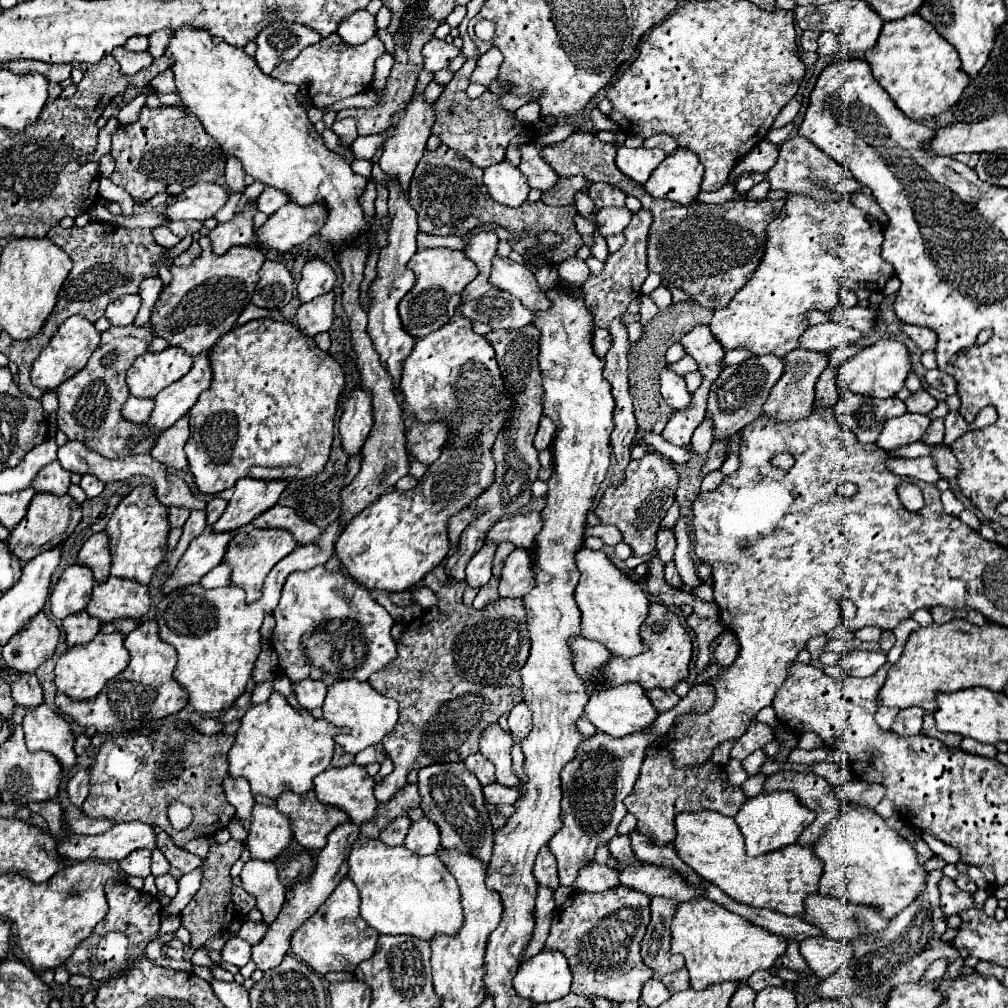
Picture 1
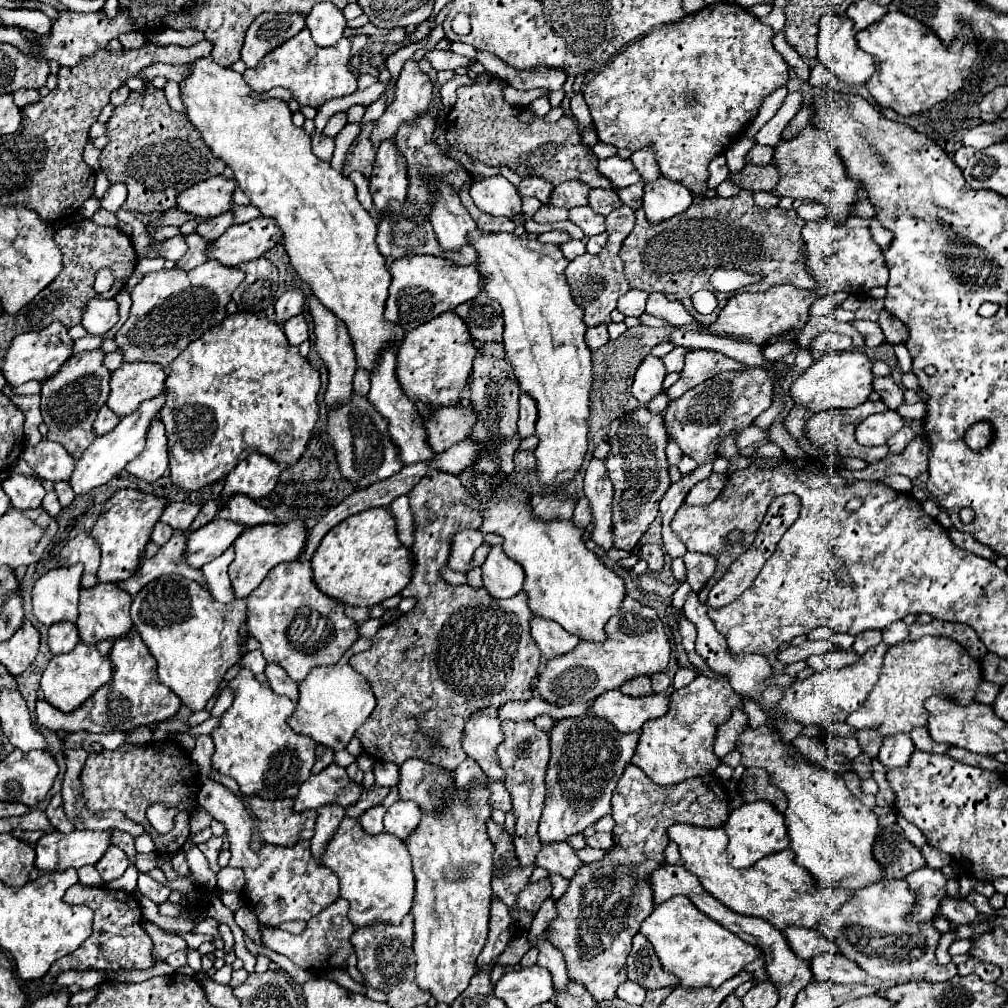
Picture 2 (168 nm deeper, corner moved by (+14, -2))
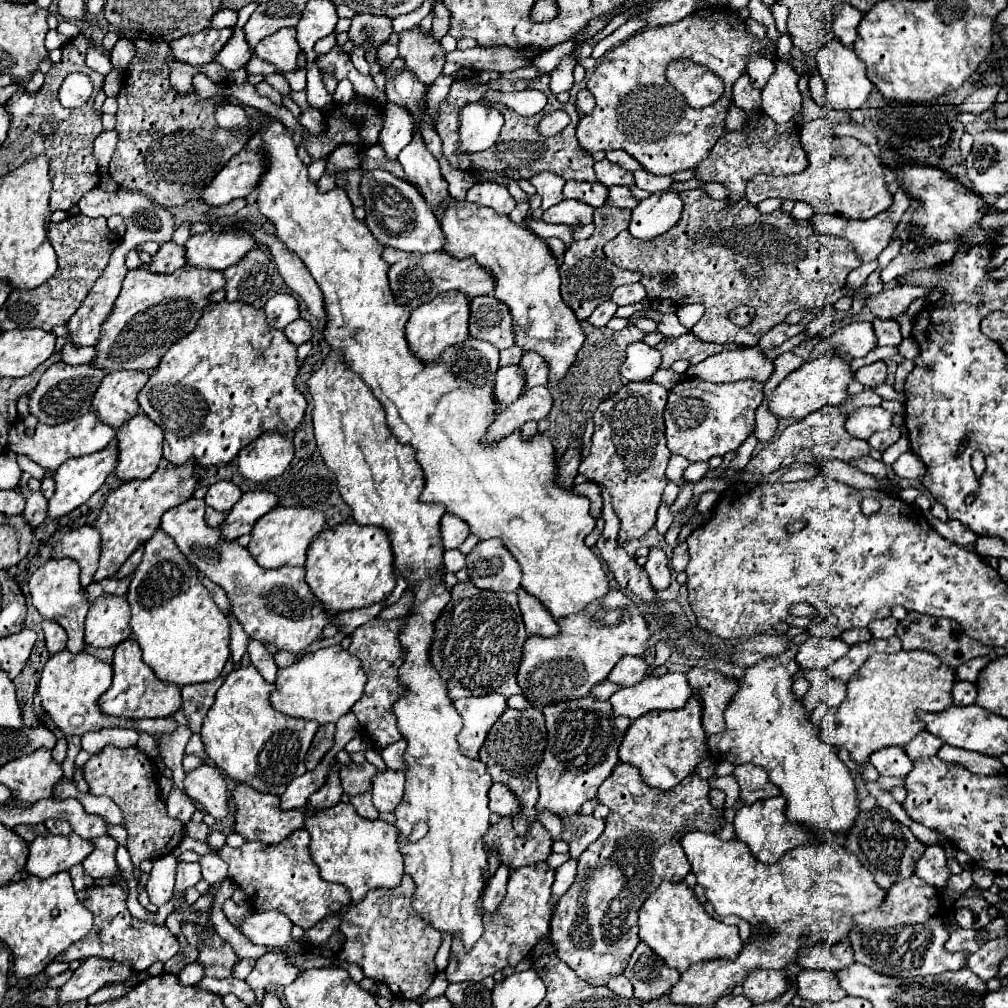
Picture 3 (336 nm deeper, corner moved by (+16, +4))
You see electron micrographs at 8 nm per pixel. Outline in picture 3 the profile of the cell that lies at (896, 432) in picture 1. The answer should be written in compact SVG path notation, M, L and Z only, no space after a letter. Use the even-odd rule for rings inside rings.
M856 408L852 414L848 414L846 418L846 430L848 434L852 434L854 438L870 438L874 432L878 430L888 430L892 424L892 414L886 412L884 408Z

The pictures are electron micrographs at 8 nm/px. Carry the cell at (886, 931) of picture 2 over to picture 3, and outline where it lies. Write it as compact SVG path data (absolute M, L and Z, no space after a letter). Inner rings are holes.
M910 876L904 882L896 882L890 890L886 890L886 900L880 908L856 914L856 924L850 932L850 946L854 948L856 962L878 974L894 978L914 978L964 968L968 952L952 954L944 948L950 934L944 928L938 904L940 892L928 886L922 878Z

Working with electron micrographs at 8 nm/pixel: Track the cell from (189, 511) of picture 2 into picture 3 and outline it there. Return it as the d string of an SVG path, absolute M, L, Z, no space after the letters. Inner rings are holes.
M190 498L168 510L162 516L160 526L176 542L188 562L192 562L214 584L224 588L244 632L262 644L274 644L278 650L288 652L302 652L316 642L322 628L328 624L328 618L322 602L310 592L304 580L304 568L282 566L266 570L258 566L244 546L236 540L222 538L220 530L214 530L204 522L204 508L204 500Z

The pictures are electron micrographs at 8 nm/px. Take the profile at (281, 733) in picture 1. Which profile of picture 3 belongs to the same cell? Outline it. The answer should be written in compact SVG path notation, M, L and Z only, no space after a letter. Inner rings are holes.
M240 666L228 674L224 684L220 686L212 708L208 710L202 722L202 742L208 758L224 770L232 780L252 786L258 792L268 792L274 796L282 796L286 786L300 774L306 772L304 756L312 744L312 738L318 730L318 722L304 720L304 718L288 718L276 712L268 700L274 684L268 684L254 666Z

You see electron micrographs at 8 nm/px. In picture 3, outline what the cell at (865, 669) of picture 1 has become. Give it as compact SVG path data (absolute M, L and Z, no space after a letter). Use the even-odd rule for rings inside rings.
M810 636L798 650L796 662L802 668L826 668L842 658L850 646L840 638L818 638Z

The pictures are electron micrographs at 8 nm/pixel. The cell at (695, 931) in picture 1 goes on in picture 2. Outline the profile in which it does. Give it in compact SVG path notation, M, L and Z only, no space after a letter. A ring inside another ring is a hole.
M676 896L664 904L658 904L642 922L640 932L652 942L662 968L678 976L682 988L718 988L762 954L762 950L746 944L742 938L734 936L730 930L702 914L686 896Z

